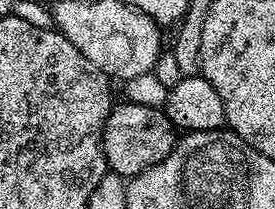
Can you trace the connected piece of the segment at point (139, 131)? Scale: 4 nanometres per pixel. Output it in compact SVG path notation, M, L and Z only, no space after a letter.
M136 101L130 102L129 105L117 104L106 119L104 157L111 172L123 179L131 179L142 171L162 163L166 155L170 155L177 140L178 130L163 108L139 105Z

